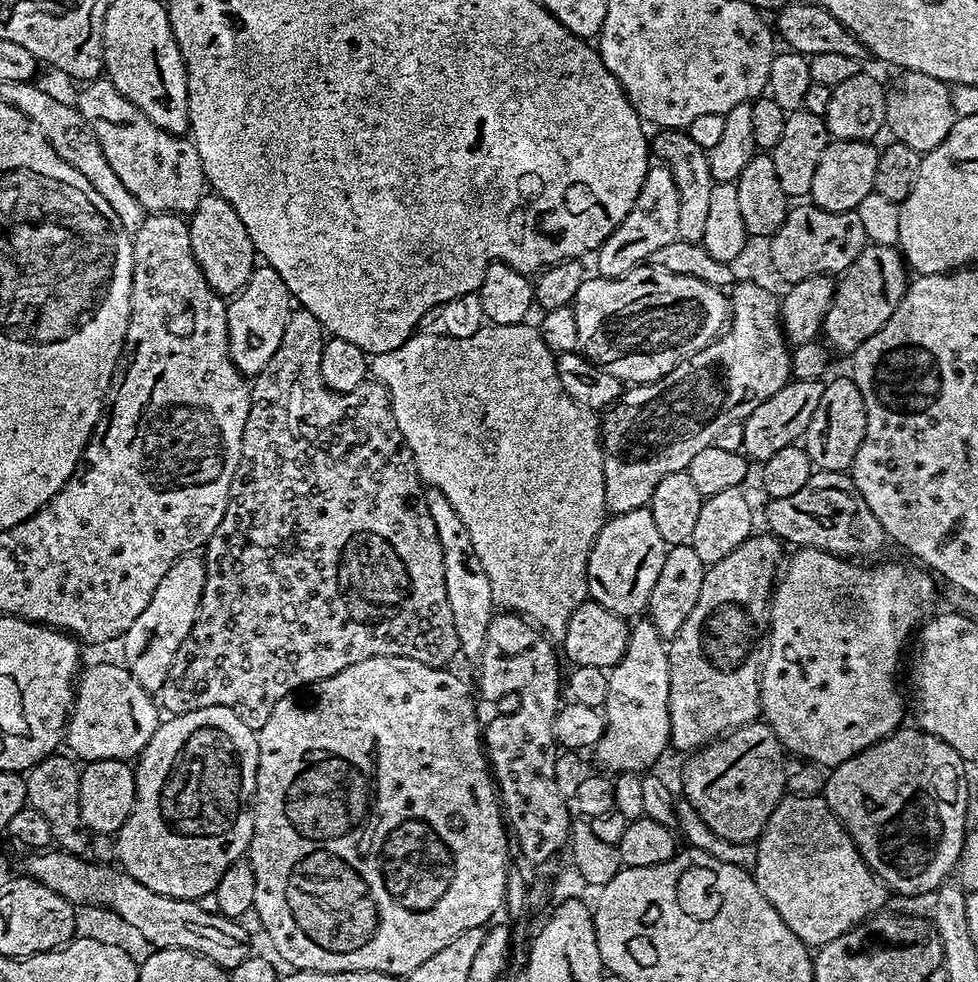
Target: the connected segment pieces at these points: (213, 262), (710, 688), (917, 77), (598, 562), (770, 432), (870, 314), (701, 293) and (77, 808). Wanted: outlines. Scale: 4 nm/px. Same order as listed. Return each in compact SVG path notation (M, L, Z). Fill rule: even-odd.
M206 194L202 202L198 202L196 211L191 213L189 230L194 256L212 289L225 298L238 295L258 266L256 247L238 216L238 210L234 210L226 198Z
M753 534L749 536L748 540L742 546L738 546L738 550L734 550L730 554L726 554L726 558L722 558L722 562L718 562L717 564L711 565L704 573L704 581L702 582L702 594L698 594L698 602L694 602L694 610L690 610L690 614L686 618L686 622L682 626L682 630L677 634L674 639L671 641L670 647L668 649L668 661L670 662L670 722L672 723L672 739L670 741L671 747L681 748L684 751L684 754L691 753L693 750L703 750L713 742L733 733L738 728L743 728L744 725L753 723L761 715L762 705L760 702L760 678L762 673L762 657L766 652L766 633L769 631L771 622L772 622L772 594L774 591L774 585L778 580L778 572L776 576L776 567L781 564L785 559L784 552L780 547L782 547L781 541L778 540L775 536L771 534L763 534L764 536L759 536L759 534Z
M904 72L900 85L890 96L890 132L899 143L922 154L934 150L950 134L958 119L952 105L953 89L938 78L921 72Z
M647 507L605 519L588 555L589 597L606 606L606 610L615 616L632 618L643 613L648 607L654 582L658 582L658 574L662 574L668 549L669 545L665 544L662 534L658 534L658 526L654 526L654 518Z
M793 379L772 398L767 398L762 406L758 406L758 410L754 410L754 414L750 414L748 419L743 421L745 448L743 451L753 461L763 462L774 458L778 450L793 447L807 433L814 414L818 414L818 406L824 404L825 387L823 379L808 381Z
M872 242L862 250L862 254L858 254L841 280L844 281L836 284L836 293L832 296L822 332L825 337L828 335L827 343L833 349L841 348L852 354L864 340L878 334L878 330L890 322L904 300L904 293L908 291L910 276L899 247Z
M641 266L616 280L599 274L585 279L578 290L574 307L578 318L579 351L606 374L614 374L625 385L652 384L670 370L679 368L698 350L710 346L730 320L730 300L721 289L686 274L667 272L665 268Z
M53 754L42 758L42 762L28 769L26 773L28 804L34 810L38 810L38 814L43 814L46 822L50 822L52 838L57 849L68 852L71 856L84 856L90 848L90 833L82 822L81 769L71 755L60 755Z

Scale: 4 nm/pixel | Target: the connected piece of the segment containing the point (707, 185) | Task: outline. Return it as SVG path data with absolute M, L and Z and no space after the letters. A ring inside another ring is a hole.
M660 130L650 140L650 148L655 159L666 165L674 174L679 188L680 205L678 206L678 237L689 240L691 244L701 243L706 230L706 218L710 211L710 194L714 183L710 174L710 162L705 145L700 145L694 137L684 130Z

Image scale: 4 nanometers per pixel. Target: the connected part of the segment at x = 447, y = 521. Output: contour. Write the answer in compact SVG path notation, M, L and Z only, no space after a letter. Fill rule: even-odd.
M428 488L424 497L430 516L434 518L438 542L442 542L442 558L446 566L446 598L450 598L450 614L454 614L460 652L479 658L487 646L488 627L494 615L490 577L486 575L486 570L482 570L482 562L478 562L478 554L474 550L474 541L470 539L470 530L466 530L466 522L458 518L458 510L450 506L450 498L446 498L446 494L436 488Z

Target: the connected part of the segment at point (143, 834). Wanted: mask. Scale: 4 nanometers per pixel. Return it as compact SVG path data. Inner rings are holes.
M206 706L202 710L194 710L190 714L172 716L161 723L160 728L150 738L150 742L144 747L134 764L136 773L136 801L132 807L130 818L120 827L118 835L114 840L114 852L118 857L119 863L125 872L129 872L142 886L150 886L158 894L166 894L170 898L182 898L183 900L199 901L200 896L211 897L216 891L218 882L222 874L234 863L241 859L248 851L248 843L254 834L254 818L256 817L256 775L258 774L258 742L256 732L234 710L226 706Z

